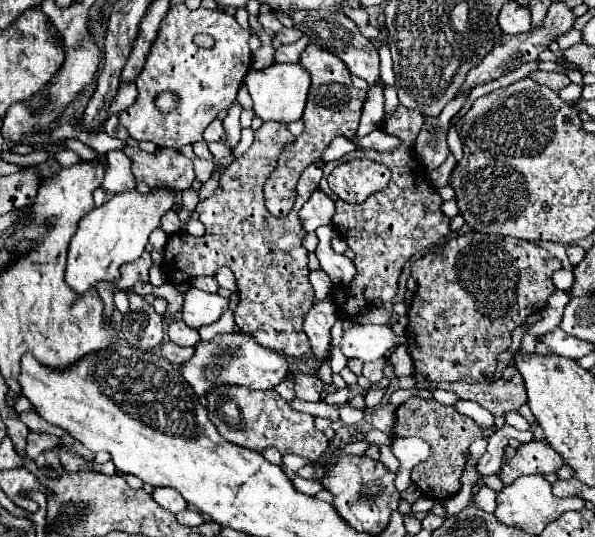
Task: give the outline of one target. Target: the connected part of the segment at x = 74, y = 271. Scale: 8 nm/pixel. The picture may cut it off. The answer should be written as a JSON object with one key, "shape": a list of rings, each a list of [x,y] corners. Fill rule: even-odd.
{"shape":[[[156,187],[150,193],[116,193],[102,207],[92,209],[86,217],[82,217],[78,231],[70,241],[66,283],[76,293],[86,293],[88,289],[96,289],[100,281],[118,281],[120,265],[126,261],[136,261],[142,255],[148,243],[148,235],[156,227],[160,227],[160,219],[174,207],[174,203],[174,191],[166,187]]]}

